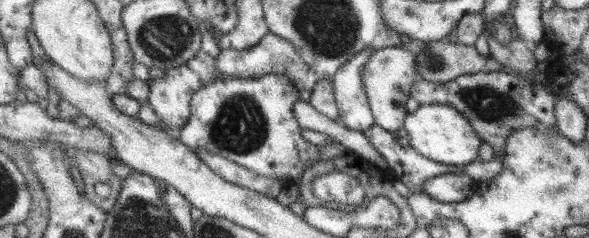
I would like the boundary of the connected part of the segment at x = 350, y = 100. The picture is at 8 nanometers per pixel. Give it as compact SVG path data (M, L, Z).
M362 49L350 61L341 65L331 78L340 115L338 121L344 127L356 131L364 132L375 124L369 109L368 93L362 81L362 68L374 50L376 49Z

